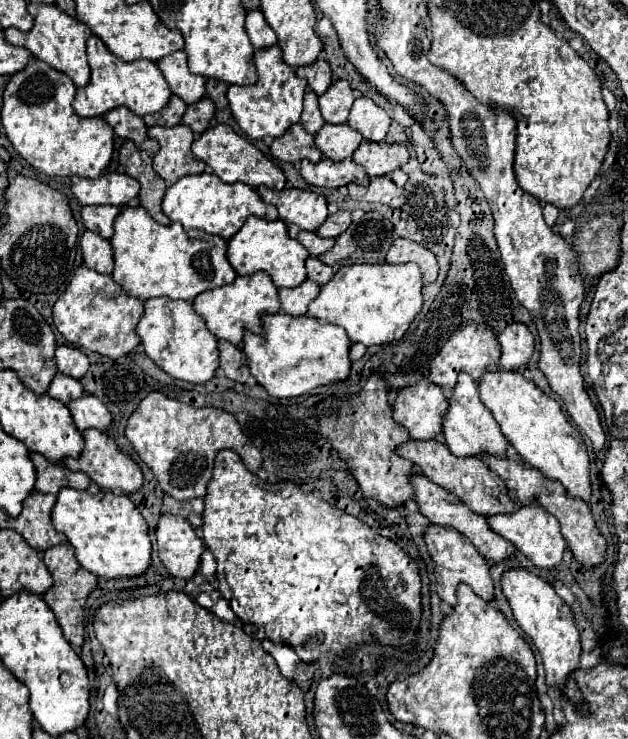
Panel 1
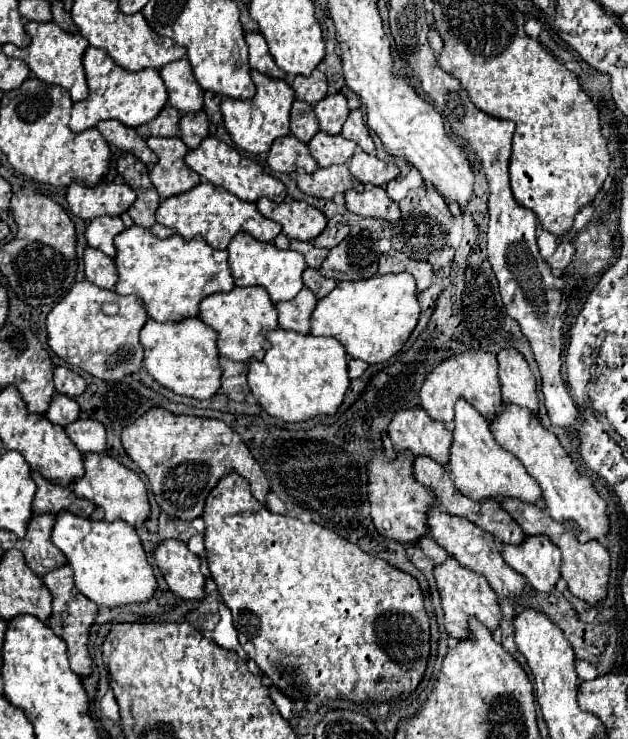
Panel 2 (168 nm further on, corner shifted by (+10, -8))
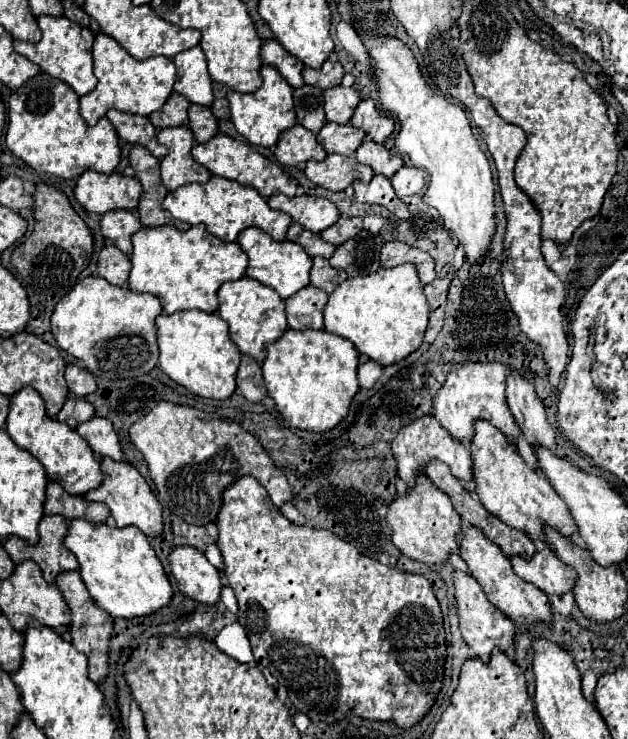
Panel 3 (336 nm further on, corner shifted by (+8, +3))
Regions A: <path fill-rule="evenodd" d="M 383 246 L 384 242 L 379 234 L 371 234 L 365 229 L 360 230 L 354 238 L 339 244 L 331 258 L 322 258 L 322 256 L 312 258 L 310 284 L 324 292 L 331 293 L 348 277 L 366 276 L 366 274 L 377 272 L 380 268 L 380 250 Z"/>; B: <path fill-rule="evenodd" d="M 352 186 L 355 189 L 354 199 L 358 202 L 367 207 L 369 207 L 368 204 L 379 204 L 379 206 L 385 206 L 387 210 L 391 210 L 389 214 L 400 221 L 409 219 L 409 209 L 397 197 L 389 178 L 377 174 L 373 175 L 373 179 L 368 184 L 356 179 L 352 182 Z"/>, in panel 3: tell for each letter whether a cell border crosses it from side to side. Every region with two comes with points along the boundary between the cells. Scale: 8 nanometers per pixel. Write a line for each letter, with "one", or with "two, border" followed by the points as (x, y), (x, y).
A: two, border (328, 258), (329, 263), (333, 267), (341, 269), (348, 276)
B: one

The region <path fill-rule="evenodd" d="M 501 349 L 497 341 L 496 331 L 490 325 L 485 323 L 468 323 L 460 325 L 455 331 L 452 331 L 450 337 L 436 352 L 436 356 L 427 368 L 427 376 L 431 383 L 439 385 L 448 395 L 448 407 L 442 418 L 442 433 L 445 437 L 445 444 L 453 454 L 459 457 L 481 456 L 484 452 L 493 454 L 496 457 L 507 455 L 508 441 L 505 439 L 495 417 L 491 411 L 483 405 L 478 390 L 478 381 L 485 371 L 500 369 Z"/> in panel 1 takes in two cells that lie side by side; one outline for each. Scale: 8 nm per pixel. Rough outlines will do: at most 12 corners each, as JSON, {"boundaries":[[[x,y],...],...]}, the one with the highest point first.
{"boundaries":[[[460,325],[426,374],[449,395],[460,371],[478,382],[500,369],[496,331]],[[460,371],[442,418],[459,457],[507,455],[508,441]]]}

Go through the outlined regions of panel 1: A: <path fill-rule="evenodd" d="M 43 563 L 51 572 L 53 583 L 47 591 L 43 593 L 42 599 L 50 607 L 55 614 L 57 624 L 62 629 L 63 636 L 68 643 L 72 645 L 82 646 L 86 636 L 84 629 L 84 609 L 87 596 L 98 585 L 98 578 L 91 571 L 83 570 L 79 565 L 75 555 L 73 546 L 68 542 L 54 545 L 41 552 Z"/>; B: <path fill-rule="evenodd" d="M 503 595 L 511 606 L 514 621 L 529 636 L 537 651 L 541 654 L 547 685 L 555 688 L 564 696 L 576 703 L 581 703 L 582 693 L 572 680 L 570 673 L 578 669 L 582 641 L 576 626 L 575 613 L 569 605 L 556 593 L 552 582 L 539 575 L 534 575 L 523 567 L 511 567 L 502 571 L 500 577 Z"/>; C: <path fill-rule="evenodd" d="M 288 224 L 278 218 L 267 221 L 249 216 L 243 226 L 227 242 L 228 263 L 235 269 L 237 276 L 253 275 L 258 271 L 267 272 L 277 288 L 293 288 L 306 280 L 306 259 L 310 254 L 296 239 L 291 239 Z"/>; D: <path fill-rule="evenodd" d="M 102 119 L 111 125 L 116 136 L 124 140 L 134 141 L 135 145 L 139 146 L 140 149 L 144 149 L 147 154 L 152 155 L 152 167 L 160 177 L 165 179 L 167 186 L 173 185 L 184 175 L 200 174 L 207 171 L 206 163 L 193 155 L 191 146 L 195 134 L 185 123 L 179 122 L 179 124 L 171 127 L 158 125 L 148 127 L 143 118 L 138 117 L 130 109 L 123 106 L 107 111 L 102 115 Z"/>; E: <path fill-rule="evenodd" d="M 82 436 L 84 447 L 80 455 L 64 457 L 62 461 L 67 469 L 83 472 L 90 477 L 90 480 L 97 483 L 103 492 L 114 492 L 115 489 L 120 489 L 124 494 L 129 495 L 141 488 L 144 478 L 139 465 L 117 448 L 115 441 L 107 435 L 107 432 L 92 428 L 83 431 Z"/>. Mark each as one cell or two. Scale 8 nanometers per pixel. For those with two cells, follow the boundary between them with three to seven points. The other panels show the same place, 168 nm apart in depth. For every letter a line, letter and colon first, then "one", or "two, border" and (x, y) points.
A: one
B: one
C: one
D: two, border (148, 127), (146, 134), (158, 145), (156, 152), (152, 155)
E: one

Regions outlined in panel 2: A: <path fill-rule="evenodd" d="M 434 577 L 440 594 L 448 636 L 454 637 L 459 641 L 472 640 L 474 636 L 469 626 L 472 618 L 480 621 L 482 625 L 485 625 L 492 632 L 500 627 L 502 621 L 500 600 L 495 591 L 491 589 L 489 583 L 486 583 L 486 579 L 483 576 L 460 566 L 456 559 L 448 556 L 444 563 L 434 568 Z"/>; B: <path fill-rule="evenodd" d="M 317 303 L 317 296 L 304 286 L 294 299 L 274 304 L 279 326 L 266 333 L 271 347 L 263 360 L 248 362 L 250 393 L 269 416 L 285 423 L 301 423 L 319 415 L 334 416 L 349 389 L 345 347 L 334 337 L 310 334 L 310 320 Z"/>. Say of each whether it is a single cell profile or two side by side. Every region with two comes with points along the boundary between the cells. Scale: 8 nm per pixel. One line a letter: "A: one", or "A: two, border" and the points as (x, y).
A: one
B: two, border (278, 328), (292, 330), (300, 334), (309, 334)

